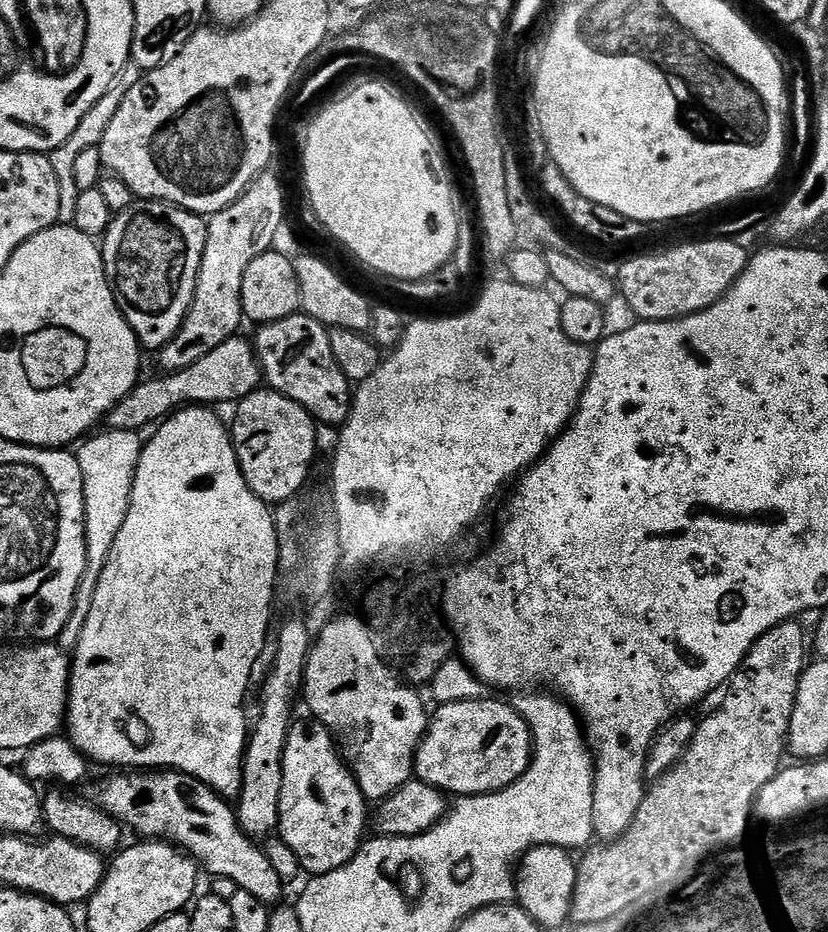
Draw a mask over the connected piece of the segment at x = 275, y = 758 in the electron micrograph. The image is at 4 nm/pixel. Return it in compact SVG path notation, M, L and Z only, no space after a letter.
M288 620L280 628L280 633L275 633L276 653L272 656L272 669L264 680L264 689L260 692L260 717L254 720L247 745L244 750L244 769L242 770L242 786L238 797L238 819L240 828L247 836L261 838L268 831L275 829L280 821L277 806L280 805L282 792L282 758L289 730L294 723L292 716L292 703L298 700L298 693L304 683L304 667L308 664L308 653L314 643L313 633L308 633L308 628L300 620Z

